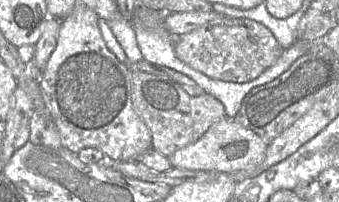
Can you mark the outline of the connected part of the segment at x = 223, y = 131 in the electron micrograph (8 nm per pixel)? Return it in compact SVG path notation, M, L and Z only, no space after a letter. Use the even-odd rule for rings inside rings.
M226 117L213 124L197 141L175 151L167 158L176 169L233 173L260 167L268 146L254 131Z

